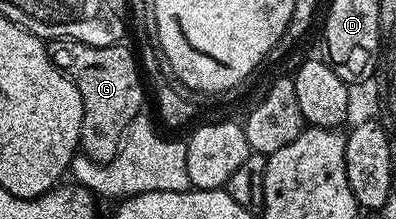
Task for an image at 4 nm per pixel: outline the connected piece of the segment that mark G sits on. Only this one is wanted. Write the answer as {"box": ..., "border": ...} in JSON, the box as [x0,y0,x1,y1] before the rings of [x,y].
{"box":[47,40,145,164],"border":[[[53,40],[47,44],[47,53],[51,55],[51,63],[66,71],[81,94],[83,121],[79,146],[82,155],[98,164],[108,164],[112,160],[132,120],[144,111],[143,88],[145,92],[145,84],[139,81],[139,64],[135,61],[134,54],[125,45],[126,43],[120,42],[113,46],[89,46],[76,40]]]}

